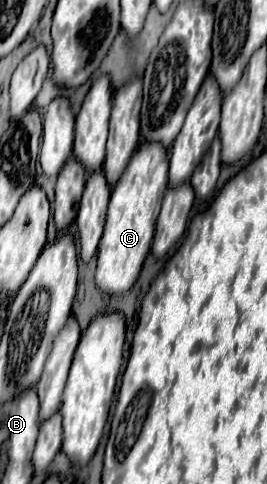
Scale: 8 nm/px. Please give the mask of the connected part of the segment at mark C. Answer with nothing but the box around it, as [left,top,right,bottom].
[96,143,168,295]

